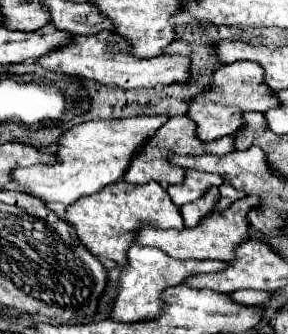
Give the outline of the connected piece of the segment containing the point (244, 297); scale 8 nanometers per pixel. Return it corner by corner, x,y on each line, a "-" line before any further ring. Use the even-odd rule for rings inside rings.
252,289
238,290
230,294
232,300
246,306
264,304
272,296
272,292
256,291

